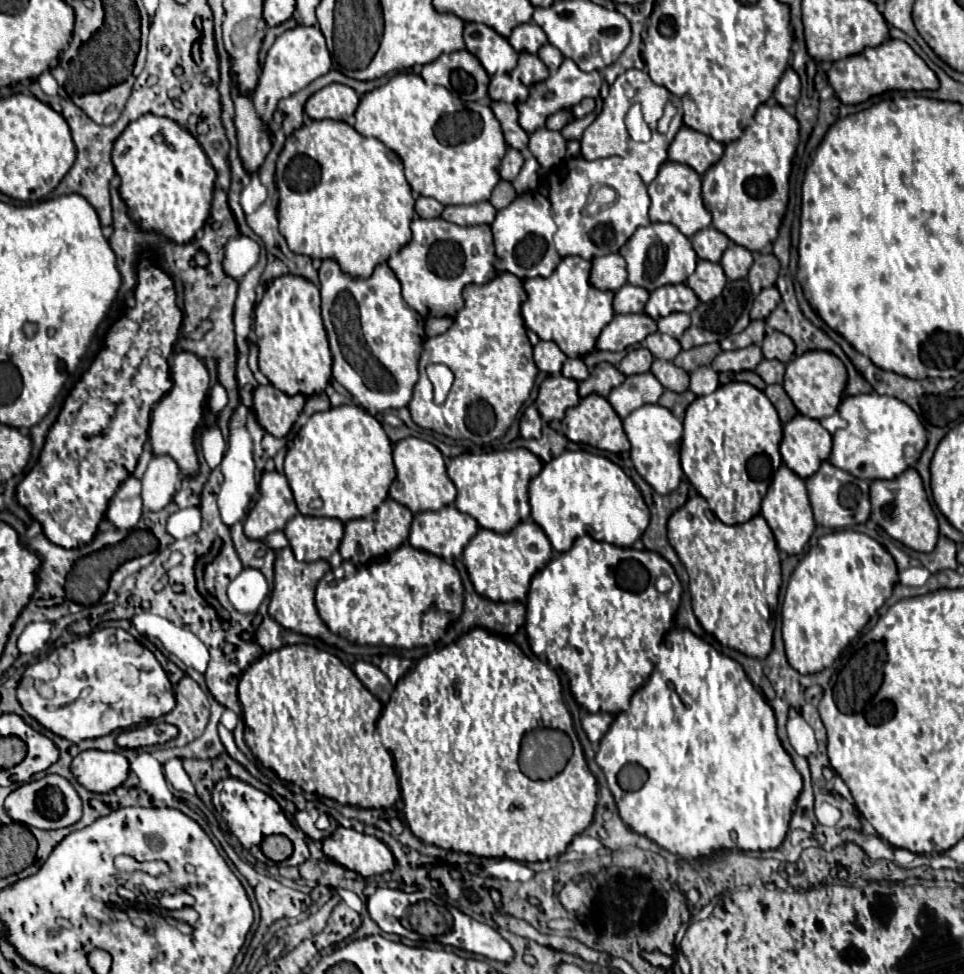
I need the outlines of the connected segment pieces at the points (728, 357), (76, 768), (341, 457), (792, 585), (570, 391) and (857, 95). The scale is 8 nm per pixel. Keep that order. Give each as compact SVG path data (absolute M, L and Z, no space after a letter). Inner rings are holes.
M747 346L741 350L729 350L729 352L721 352L711 368L717 372L741 372L741 370L755 370L755 366L763 360L761 348L759 346Z
M85 750L71 762L75 780L89 792L105 794L121 786L129 774L129 762L119 752Z
M345 404L345 406L329 408L327 412L317 412L317 414L313 414L313 416L307 420L307 424L297 432L297 436L295 436L295 440L293 440L293 446L289 448L289 452L287 452L287 456L285 456L285 476L287 476L289 484L291 484L291 490L293 490L293 496L295 496L295 502L297 502L299 512L305 514L305 516L329 516L329 518L339 518L339 520L344 523L343 536L345 536L345 522L351 522L351 530L361 530L363 524L369 524L369 522L371 522L371 514L374 514L375 508L387 498L389 486L391 486L391 482L395 480L392 446L391 440L387 438L385 430L383 430L381 424L377 422L377 418L369 416L361 406L355 406L355 404L349 404L349 406L347 406L347 404Z
M839 530L819 538L793 570L783 600L783 642L789 664L799 674L829 668L843 648L877 614L897 584L893 556L873 538L855 530Z
M547 376L539 386L535 404L545 420L561 420L567 408L579 404L577 382L565 376Z
M889 38L875 48L865 48L859 54L833 62L827 76L829 84L843 104L859 104L871 96L889 90L935 90L939 86L935 72L913 52L913 48L895 38Z

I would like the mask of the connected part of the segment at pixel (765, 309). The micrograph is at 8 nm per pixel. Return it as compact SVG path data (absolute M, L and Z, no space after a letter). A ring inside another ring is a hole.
M775 286L763 288L763 292L759 292L759 296L753 302L751 318L753 320L765 320L771 314L771 310L779 304L779 300L781 300L781 296L779 296L779 290Z

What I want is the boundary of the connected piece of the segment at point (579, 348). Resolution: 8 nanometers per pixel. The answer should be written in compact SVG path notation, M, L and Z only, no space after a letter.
M567 256L549 278L531 278L523 282L527 302L523 304L523 320L541 340L555 342L569 358L581 358L595 350L601 330L611 322L613 292L591 286L591 262L579 256Z

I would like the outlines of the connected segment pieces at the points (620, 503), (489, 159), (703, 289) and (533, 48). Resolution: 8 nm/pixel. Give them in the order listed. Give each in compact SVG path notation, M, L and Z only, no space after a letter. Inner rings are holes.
M567 450L561 456L547 462L543 466L543 470L539 472L539 476L535 476L531 480L529 504L531 504L533 522L537 522L543 528L543 532L551 540L551 546L557 552L569 550L573 540L579 534L589 534L591 538L595 538L599 542L609 542L609 544L623 546L623 548L633 546L633 542L637 538L641 538L641 534L645 532L645 528L649 524L649 508L643 502L643 496L637 490L637 486L633 484L633 480L609 458L585 452L585 450L577 450L577 452Z
M415 72L395 74L387 84L367 92L355 112L355 130L363 136L373 136L399 154L405 166L405 176L413 192L419 196L431 196L443 206L449 204L477 204L489 200L493 188L501 180L499 164L505 156L507 144L501 132L501 124L493 116L487 104L463 102L441 86L425 84Z
M697 260L697 270L687 278L687 286L693 288L701 302L717 298L727 284L727 276L719 262Z
M527 22L527 24L519 24L513 30L513 34L509 36L509 42L517 52L525 50L525 52L537 54L537 50L547 42L547 36L535 22Z

